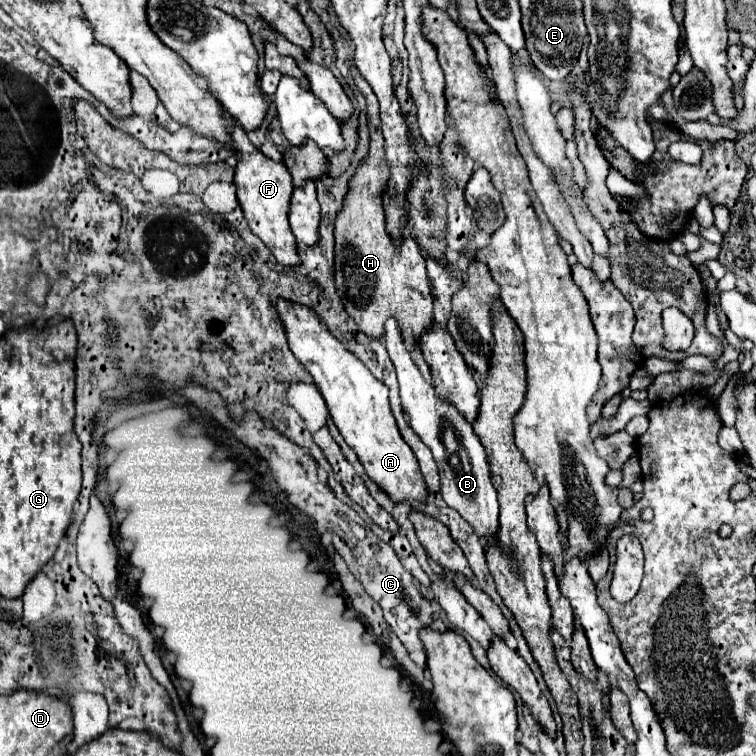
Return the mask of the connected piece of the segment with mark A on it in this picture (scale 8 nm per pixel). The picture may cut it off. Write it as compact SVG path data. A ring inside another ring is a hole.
M278 300L278 314L288 330L288 344L292 354L302 362L302 366L312 374L330 416L340 430L346 444L356 452L368 478L388 494L392 502L418 500L424 502L428 488L424 484L420 466L410 446L398 432L396 420L388 404L388 388L376 380L368 368L348 352L340 340L336 340L320 318L308 306L292 304L288 300Z

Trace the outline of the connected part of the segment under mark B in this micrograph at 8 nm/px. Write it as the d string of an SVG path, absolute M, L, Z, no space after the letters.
M396 320L386 322L386 334L384 334L382 342L390 354L392 364L396 366L402 408L404 408L406 416L410 418L410 426L420 436L420 440L432 450L432 456L438 464L440 494L442 494L444 502L450 508L454 508L456 512L460 512L460 516L464 516L464 520L468 520L468 524L472 524L476 536L494 544L496 536L498 536L498 498L496 498L496 490L490 482L490 470L488 470L484 446L476 438L472 426L468 422L464 422L460 412L452 404L440 400L434 394L434 388L430 384L426 384L426 380L422 378L410 352L404 346L404 340L400 336Z

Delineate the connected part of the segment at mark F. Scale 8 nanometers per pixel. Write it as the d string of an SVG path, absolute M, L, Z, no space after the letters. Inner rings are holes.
M242 126L232 128L232 140L234 148L238 154L242 154L242 160L236 166L234 174L234 186L236 186L236 196L240 202L240 208L244 212L244 218L250 226L250 230L266 244L266 248L274 254L278 264L282 266L298 266L298 248L296 248L296 238L292 236L290 224L288 224L288 212L290 212L290 196L294 192L292 176L286 170L284 164L278 164L270 158L266 158L260 150L252 146L248 140L246 132Z

